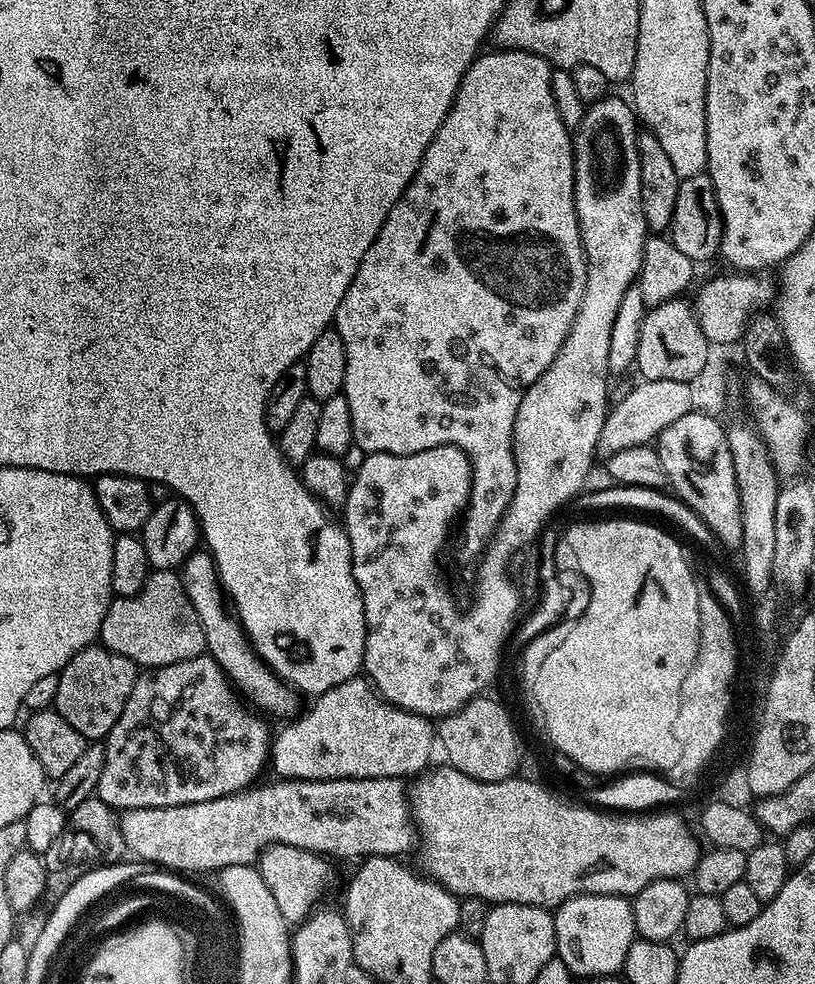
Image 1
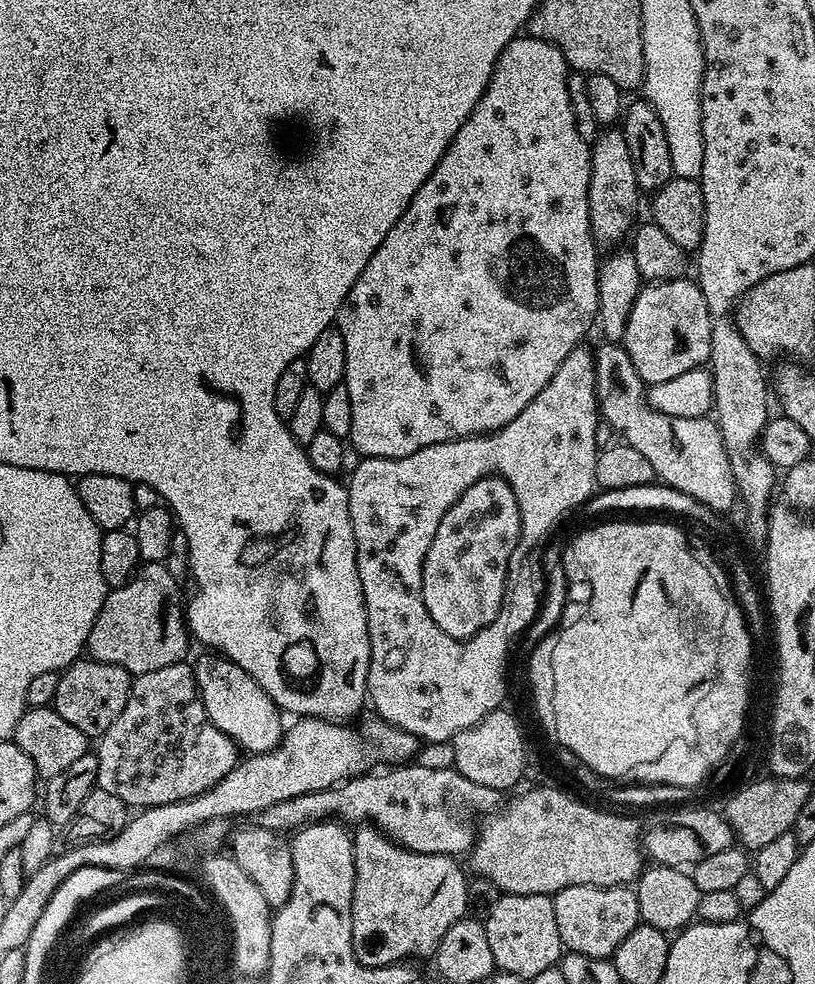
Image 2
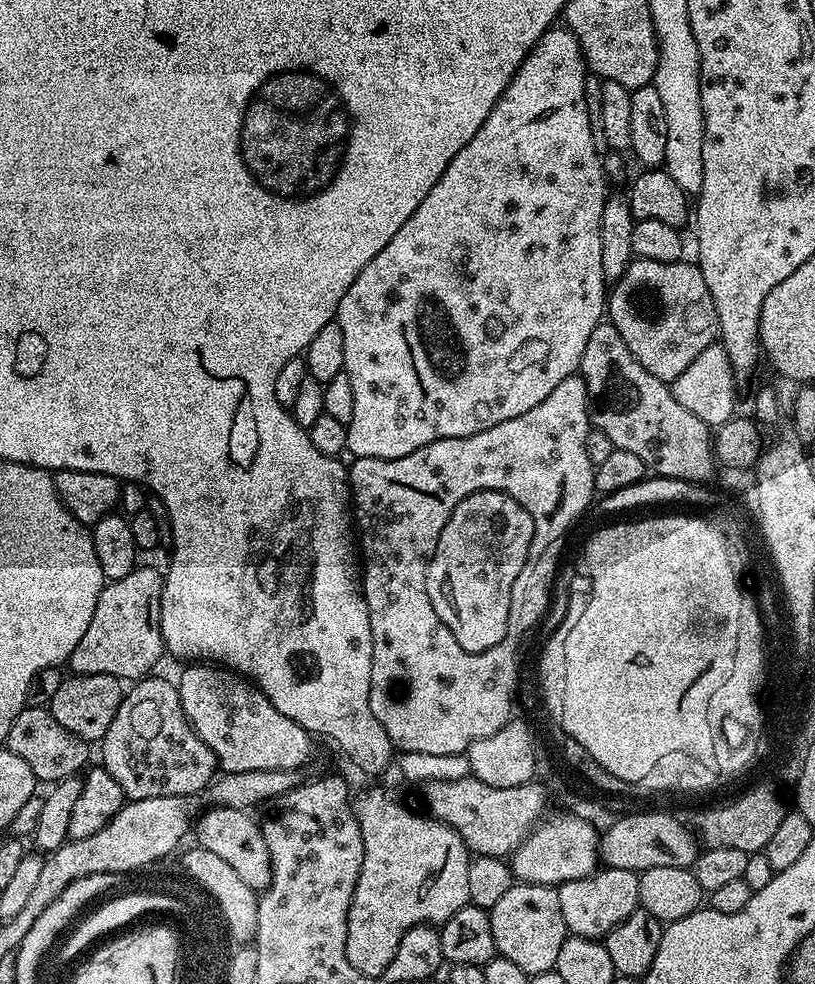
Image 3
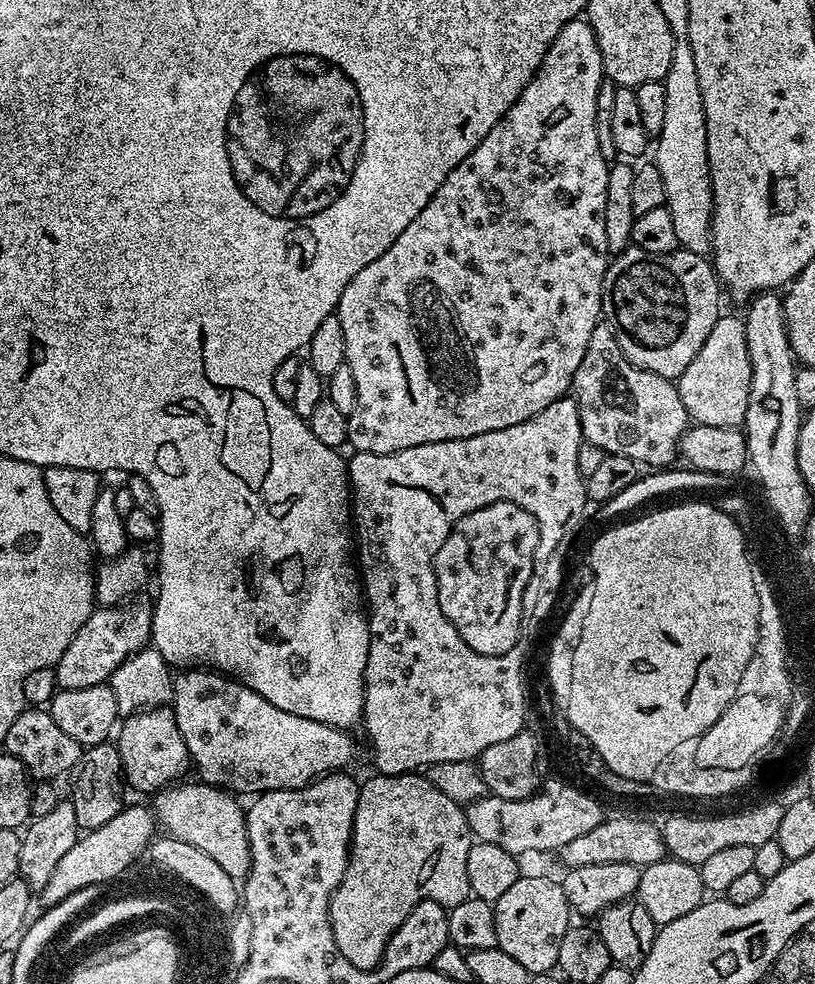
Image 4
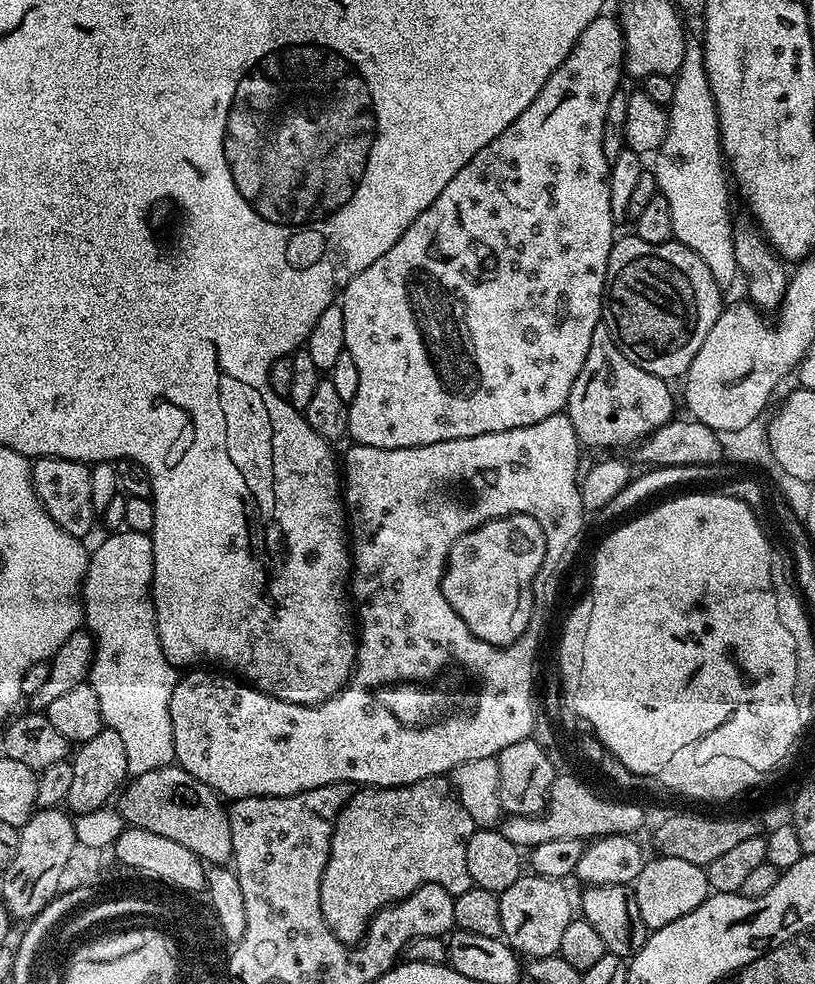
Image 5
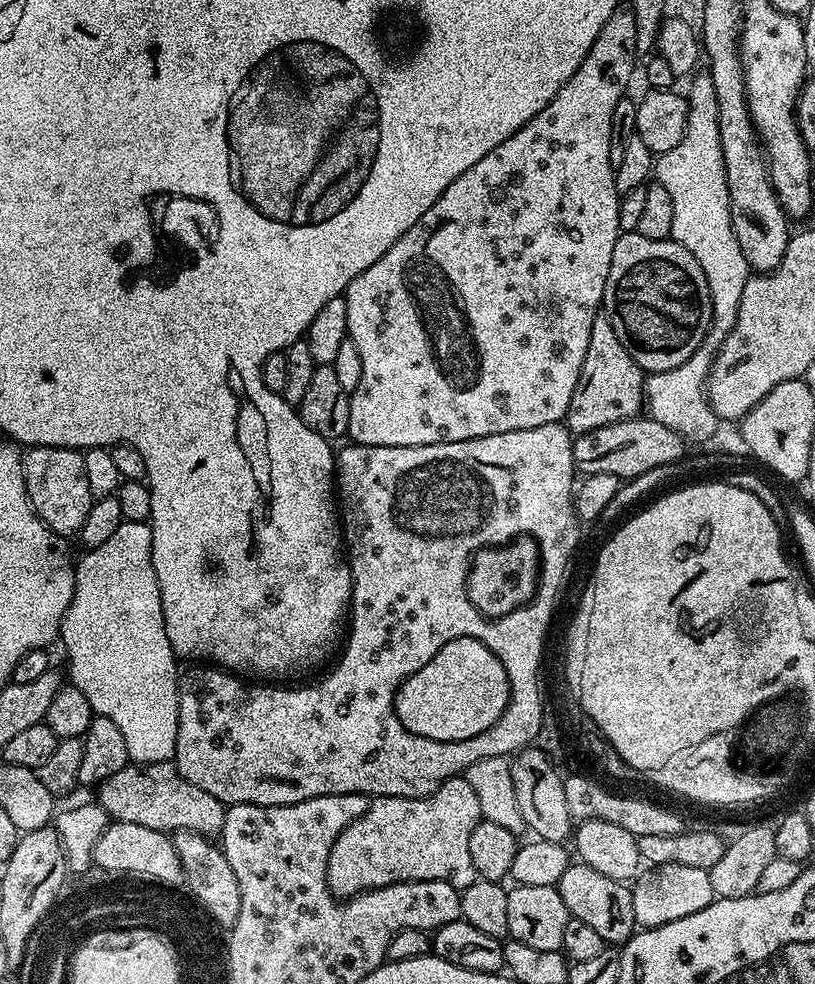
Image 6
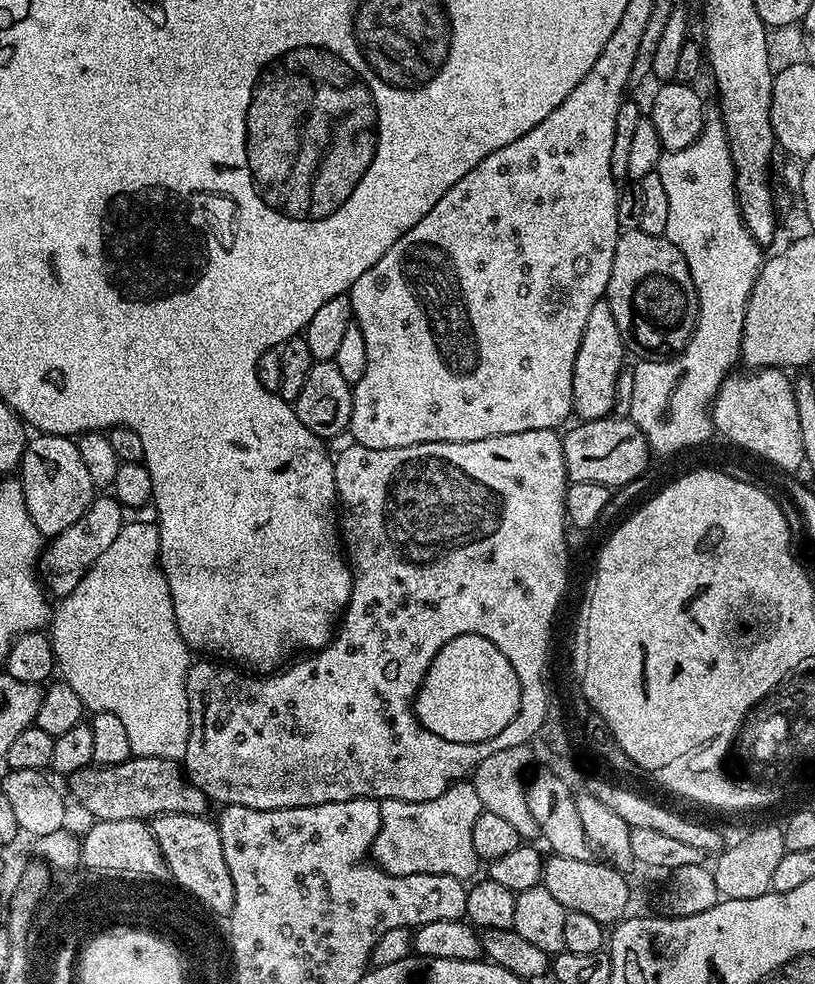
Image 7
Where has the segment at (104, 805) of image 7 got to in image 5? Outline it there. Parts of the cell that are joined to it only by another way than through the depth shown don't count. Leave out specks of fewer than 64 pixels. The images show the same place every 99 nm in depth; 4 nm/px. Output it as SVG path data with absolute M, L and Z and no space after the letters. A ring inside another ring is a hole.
M169 766L133 776L119 800L120 812L131 827L145 828L179 842L208 866L224 866L232 860L232 830L225 801L209 784L194 778L184 768Z

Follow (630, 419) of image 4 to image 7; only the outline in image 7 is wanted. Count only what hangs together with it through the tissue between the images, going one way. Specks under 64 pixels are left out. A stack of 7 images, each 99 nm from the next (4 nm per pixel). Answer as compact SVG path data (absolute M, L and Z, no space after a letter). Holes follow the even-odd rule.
M607 299L594 302L586 330L582 330L582 342L574 358L574 382L572 383L572 410L577 421L597 420L613 415L616 404L616 383L620 380L620 367L626 357L626 345L614 322L614 310Z

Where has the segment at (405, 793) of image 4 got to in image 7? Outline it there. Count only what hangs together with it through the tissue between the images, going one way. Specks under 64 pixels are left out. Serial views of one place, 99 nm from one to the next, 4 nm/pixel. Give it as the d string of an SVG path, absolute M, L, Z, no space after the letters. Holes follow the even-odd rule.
M453 782L438 798L430 798L422 802L409 800L381 800L380 829L372 840L371 859L376 867L392 876L409 876L410 874L438 874L453 876L465 882L477 875L476 867L482 864L474 850L474 818L482 811L480 799L471 782Z

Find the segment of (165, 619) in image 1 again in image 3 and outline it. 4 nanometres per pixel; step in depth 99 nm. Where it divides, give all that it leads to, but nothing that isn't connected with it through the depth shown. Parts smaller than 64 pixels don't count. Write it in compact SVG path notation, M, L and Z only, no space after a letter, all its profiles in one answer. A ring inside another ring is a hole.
M138 566L125 578L109 581L100 592L94 618L86 626L78 646L70 654L67 667L77 676L106 674L122 682L147 677L165 655L161 638L161 596L163 573L148 566ZM128 680L128 681L127 681Z

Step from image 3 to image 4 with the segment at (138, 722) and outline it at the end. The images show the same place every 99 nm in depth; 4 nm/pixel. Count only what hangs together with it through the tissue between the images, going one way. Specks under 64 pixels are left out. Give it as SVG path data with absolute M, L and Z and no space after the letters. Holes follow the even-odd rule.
M168 706L145 708L125 715L114 743L120 755L120 766L129 789L137 788L140 792L155 794L160 789L177 783L183 777L180 775L190 768L186 742L176 725L176 715Z

